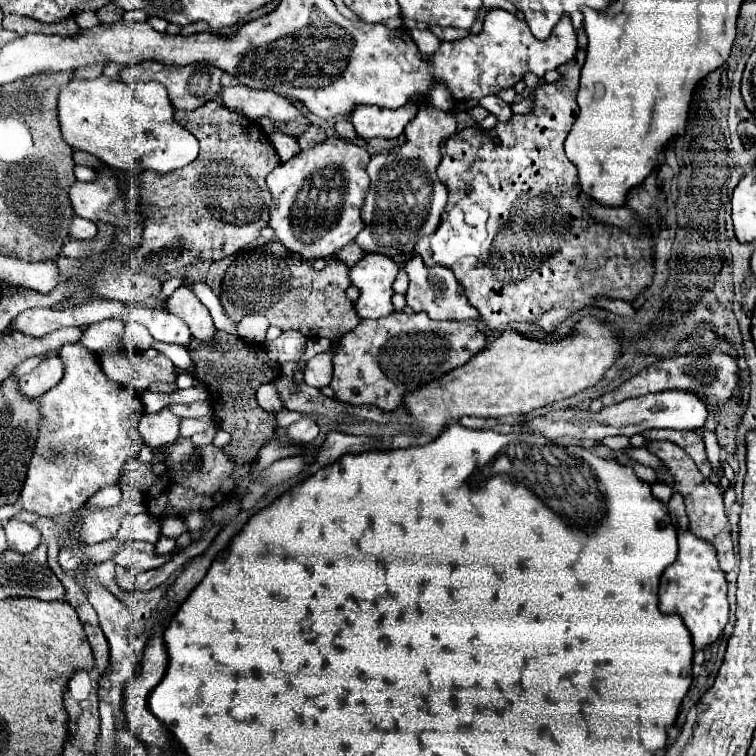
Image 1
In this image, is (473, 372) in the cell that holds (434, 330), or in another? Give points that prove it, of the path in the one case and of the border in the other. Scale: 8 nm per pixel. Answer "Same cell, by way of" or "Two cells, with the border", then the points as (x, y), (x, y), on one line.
Two cells, with the border (414, 389), (427, 385), (429, 382), (439, 380), (446, 373), (452, 372), (452, 369), (457, 369), (467, 364), (473, 356), (487, 348), (487, 342)

